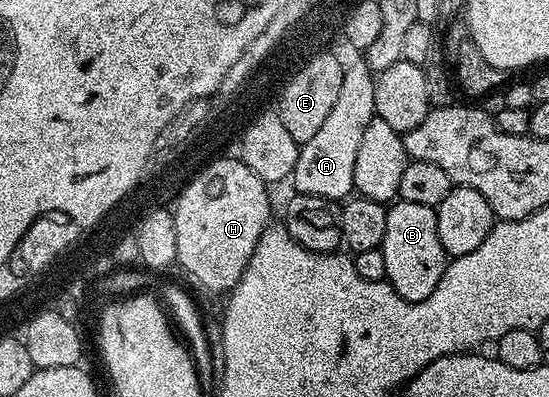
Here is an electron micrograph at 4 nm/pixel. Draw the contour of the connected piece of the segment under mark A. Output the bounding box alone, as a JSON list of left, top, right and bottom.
[291,60,375,200]

